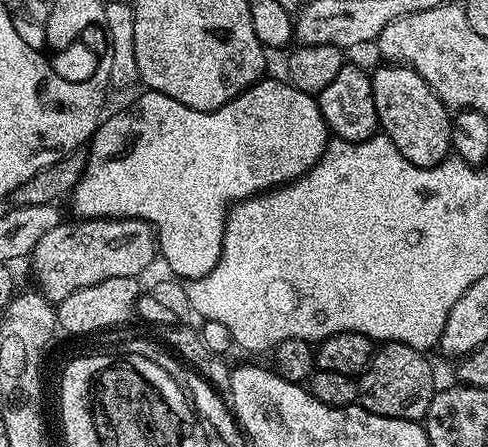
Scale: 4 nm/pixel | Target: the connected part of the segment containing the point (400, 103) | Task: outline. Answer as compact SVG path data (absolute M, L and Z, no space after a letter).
M391 63L381 67L385 68L372 69L371 72L371 94L375 98L380 131L391 138L391 142L395 142L395 150L399 150L399 154L403 154L403 158L407 158L407 162L416 168L442 164L453 147L450 109L434 94L431 86L423 82L414 68Z

